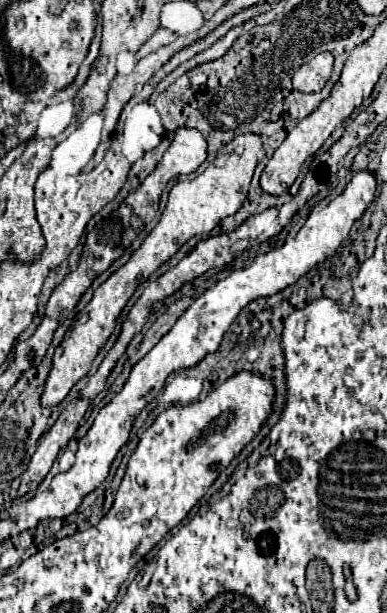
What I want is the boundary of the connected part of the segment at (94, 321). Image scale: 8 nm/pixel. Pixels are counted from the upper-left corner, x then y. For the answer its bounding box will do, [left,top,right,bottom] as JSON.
[40,133,262,407]

